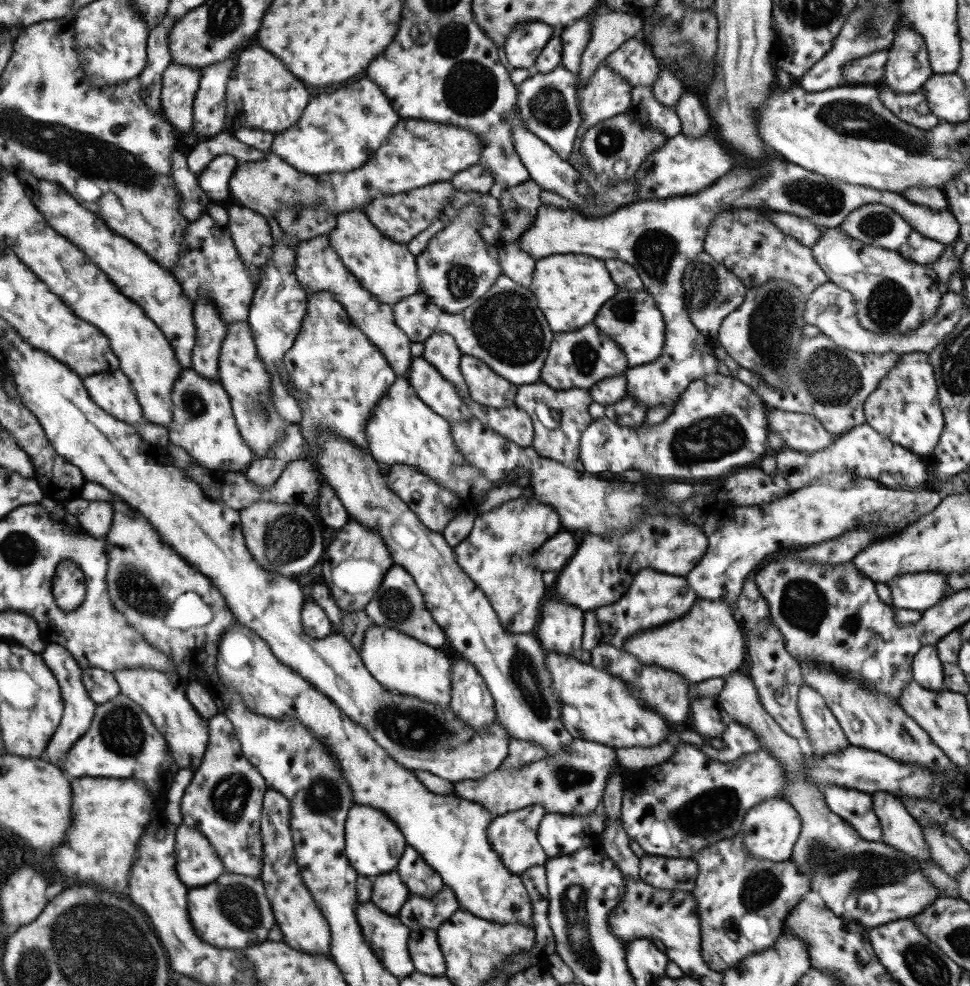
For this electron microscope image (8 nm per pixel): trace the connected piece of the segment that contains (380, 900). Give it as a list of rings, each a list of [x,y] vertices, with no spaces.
[[[395,872],[378,875],[372,878],[372,889],[370,902],[383,910],[383,913],[397,914],[397,910],[403,907],[403,902],[408,900],[409,892],[402,880]]]

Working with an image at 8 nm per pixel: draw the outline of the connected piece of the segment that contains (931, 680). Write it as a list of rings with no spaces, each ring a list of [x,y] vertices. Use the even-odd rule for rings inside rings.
[[[934,645],[922,646],[912,656],[912,679],[930,691],[941,691],[943,688],[943,671]]]

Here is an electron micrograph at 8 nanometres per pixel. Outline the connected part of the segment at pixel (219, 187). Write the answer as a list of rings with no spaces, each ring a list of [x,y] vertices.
[[[219,154],[196,177],[198,187],[210,203],[221,203],[229,196],[228,182],[236,163],[231,156]]]

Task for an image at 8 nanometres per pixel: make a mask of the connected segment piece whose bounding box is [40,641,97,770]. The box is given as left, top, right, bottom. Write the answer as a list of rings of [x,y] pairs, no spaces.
[[[49,641],[40,655],[42,656],[43,662],[47,665],[47,668],[50,669],[51,674],[55,677],[55,680],[57,680],[62,698],[62,715],[59,724],[44,748],[48,762],[55,764],[55,766],[61,770],[59,764],[62,764],[62,762],[60,760],[64,759],[71,745],[90,727],[97,704],[89,698],[81,682],[82,669],[79,668],[79,665],[73,660],[73,657],[67,650],[61,645]]]

